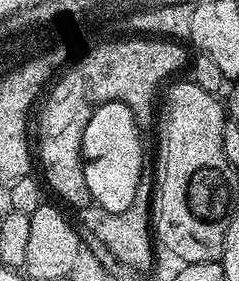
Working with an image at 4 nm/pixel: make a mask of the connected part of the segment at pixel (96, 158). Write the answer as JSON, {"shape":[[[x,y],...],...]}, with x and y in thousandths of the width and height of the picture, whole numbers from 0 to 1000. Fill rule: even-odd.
{"shape":[[[456,363],[410,377],[385,399],[385,427],[368,434],[377,463],[351,466],[351,541],[377,562],[377,591],[360,591],[356,633],[377,633],[377,683],[389,730],[410,730],[414,751],[452,762],[510,762],[552,712],[569,712],[569,683],[594,648],[594,477],[586,438],[561,423],[561,406],[510,363]]]}

